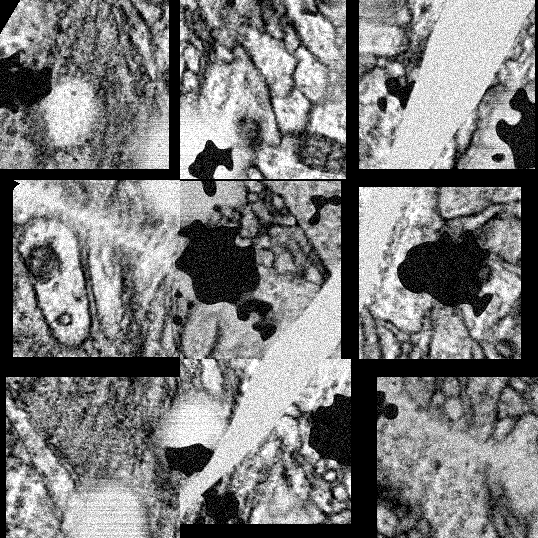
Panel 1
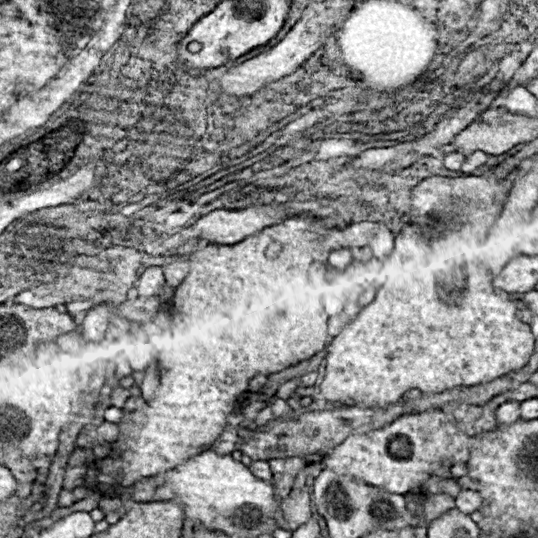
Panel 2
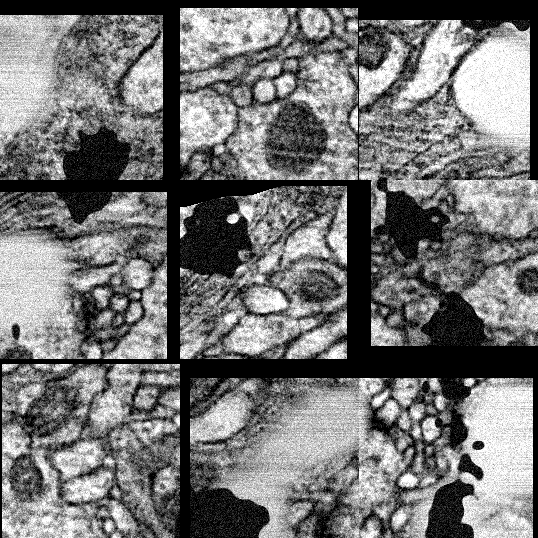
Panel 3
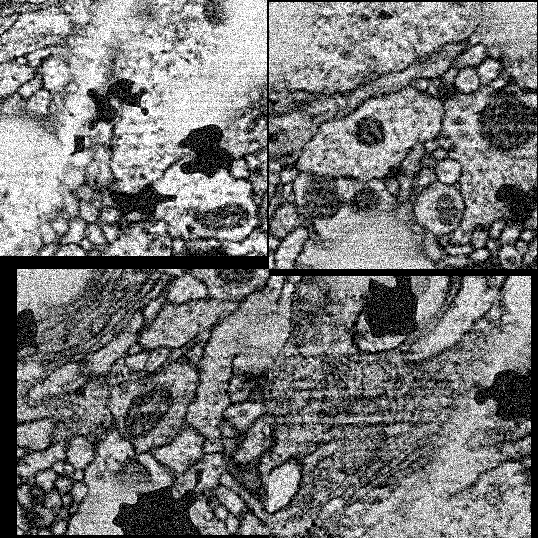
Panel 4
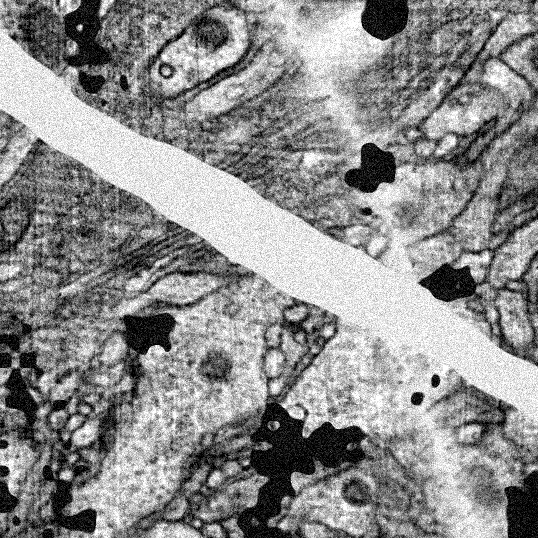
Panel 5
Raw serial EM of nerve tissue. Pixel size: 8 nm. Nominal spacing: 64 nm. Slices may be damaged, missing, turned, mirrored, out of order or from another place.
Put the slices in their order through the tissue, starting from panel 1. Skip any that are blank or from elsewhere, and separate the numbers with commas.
1, 5, 2, 4, 3

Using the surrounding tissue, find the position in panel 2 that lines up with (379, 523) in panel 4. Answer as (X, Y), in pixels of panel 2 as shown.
(170, 232)

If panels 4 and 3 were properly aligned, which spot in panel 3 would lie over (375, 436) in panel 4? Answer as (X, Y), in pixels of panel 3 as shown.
(325, 382)

